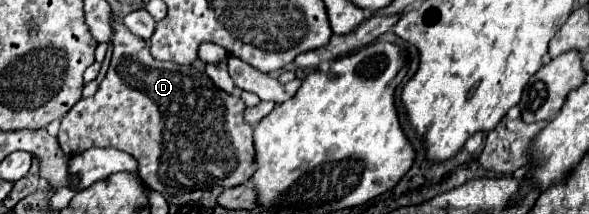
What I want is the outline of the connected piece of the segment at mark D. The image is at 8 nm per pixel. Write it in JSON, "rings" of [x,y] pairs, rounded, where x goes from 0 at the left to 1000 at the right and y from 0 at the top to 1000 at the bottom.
{"rings":[[[190,93],[190,178],[187,178],[190,215],[194,215],[194,243],[190,243],[190,290],[187,290],[187,318],[183,318],[183,346],[180,364],[173,374],[166,430],[156,449],[156,458],[139,458],[102,570],[102,617],[98,617],[98,664],[102,664],[102,692],[115,720],[115,729],[126,729],[132,720],[136,701],[149,701],[149,692],[173,692],[173,682],[187,682],[187,692],[197,692],[197,701],[207,701],[214,720],[221,720],[234,776],[238,776],[238,832],[248,869],[255,869],[255,888],[265,888],[265,897],[282,897],[282,907],[316,907],[316,888],[360,888],[360,879],[397,879],[404,860],[414,860],[424,841],[424,822],[431,813],[435,794],[435,701],[431,701],[431,645],[428,645],[428,589],[414,561],[414,514],[418,514],[418,486],[411,477],[411,458],[404,439],[387,439],[380,421],[374,421],[363,383],[357,383],[357,364],[340,336],[336,318],[329,318],[329,346],[326,346],[326,308],[302,308],[295,290],[275,290],[275,280],[265,280],[258,252],[255,252],[255,224],[251,206],[228,168],[207,103],[194,103]]]}

